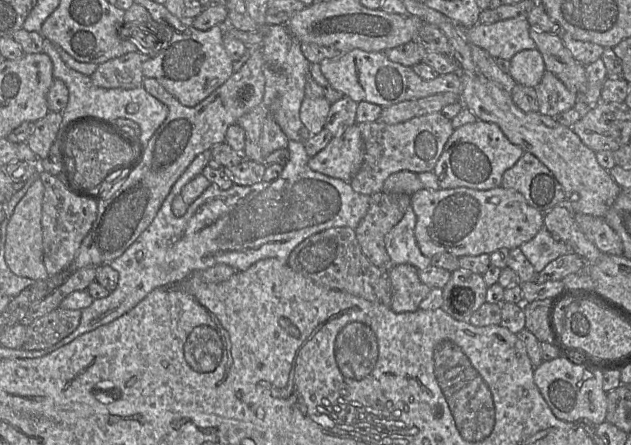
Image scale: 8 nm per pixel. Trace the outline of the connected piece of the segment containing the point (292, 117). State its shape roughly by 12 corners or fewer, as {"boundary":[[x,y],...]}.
{"boundary":[[287,25],[224,34],[261,49],[268,108],[302,142],[300,107],[310,62]]}

